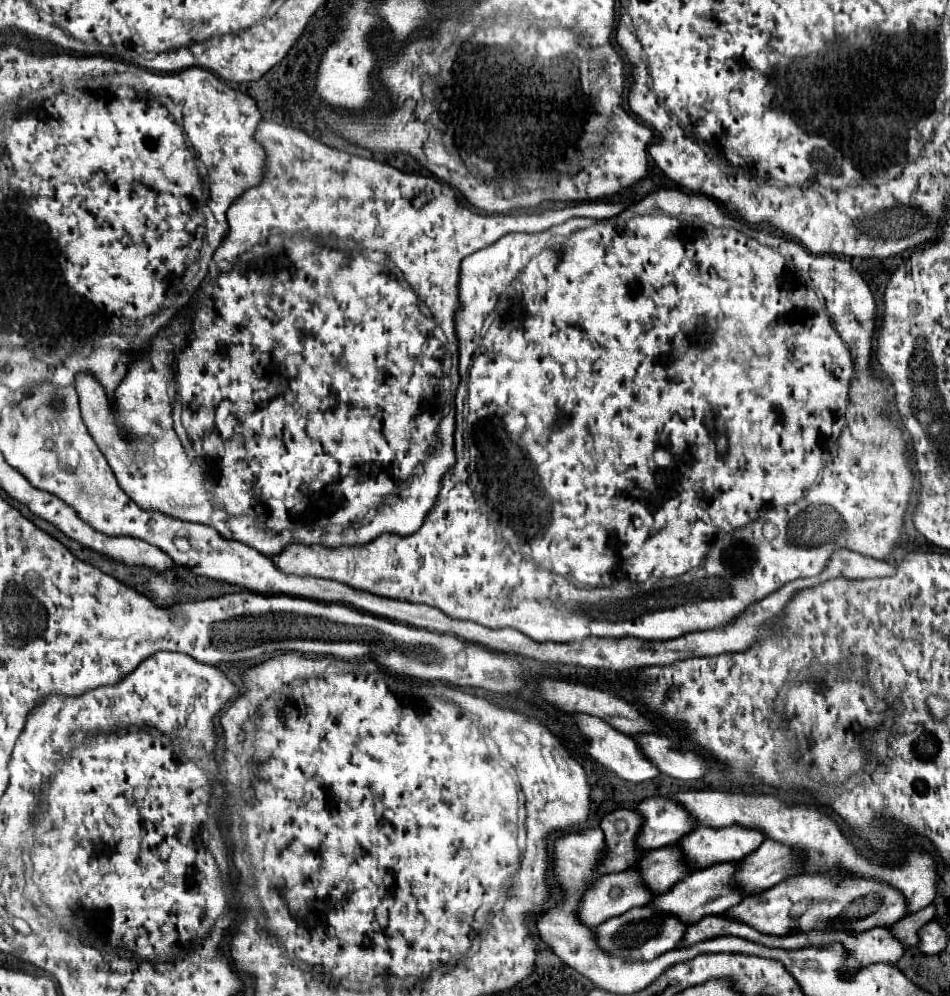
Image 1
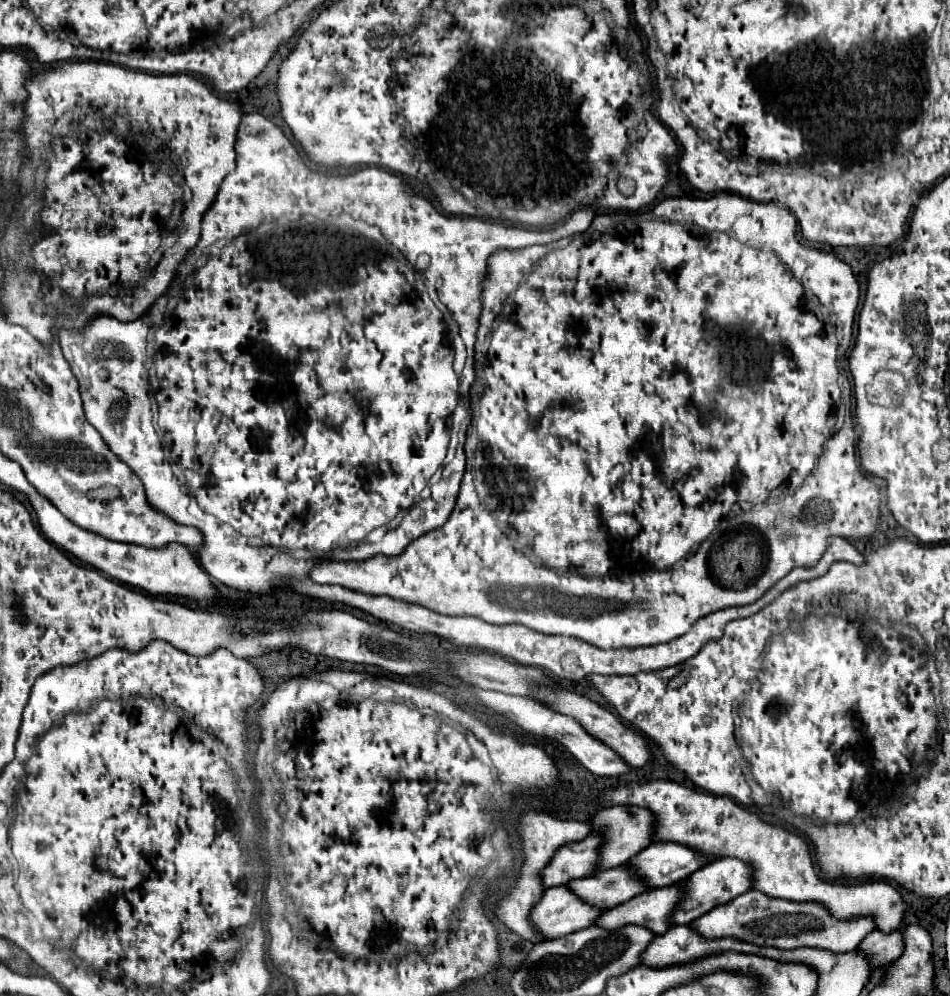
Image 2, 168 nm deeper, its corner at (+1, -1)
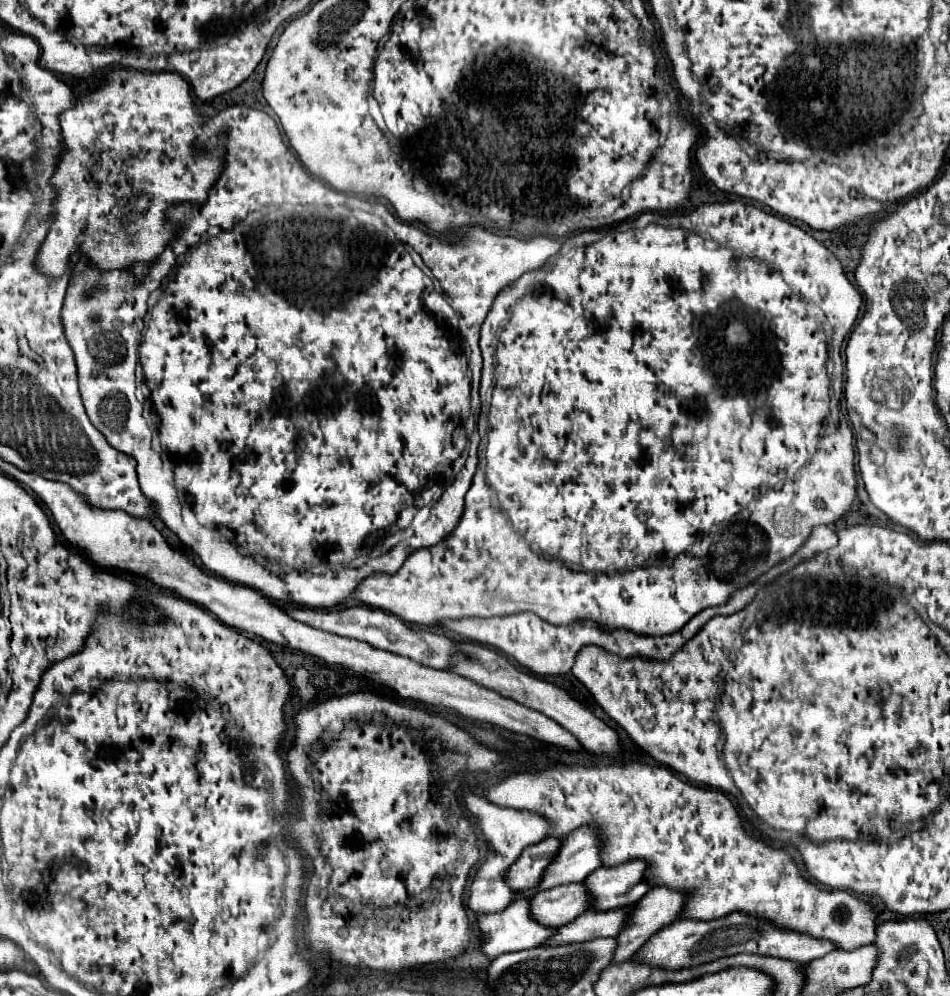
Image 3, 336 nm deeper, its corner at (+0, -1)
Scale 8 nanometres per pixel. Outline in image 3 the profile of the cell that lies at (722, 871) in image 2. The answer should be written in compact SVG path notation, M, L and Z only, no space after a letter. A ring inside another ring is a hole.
M655 887L637 903L639 911L635 911L635 923L617 937L619 951L615 951L615 961L629 959L649 941L651 935L675 923L685 911L687 893L671 887Z

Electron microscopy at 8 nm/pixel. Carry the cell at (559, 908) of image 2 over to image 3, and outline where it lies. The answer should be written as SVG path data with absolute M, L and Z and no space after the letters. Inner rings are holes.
M519 897L515 903L511 903L511 907L507 907L507 911L503 911L499 915L479 917L479 927L481 927L483 939L485 939L483 953L487 953L493 959L503 953L509 953L509 951L541 947L545 941L549 941L557 933L557 927L547 927L543 923L537 923L537 919L531 915L531 899L527 899L527 897Z

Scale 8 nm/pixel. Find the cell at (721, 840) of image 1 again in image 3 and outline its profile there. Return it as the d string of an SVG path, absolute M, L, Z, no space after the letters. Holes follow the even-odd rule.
M631 859L615 867L599 867L593 871L585 883L595 891L595 899L599 899L597 911L637 903L651 891L655 885L647 879L647 865L645 859Z

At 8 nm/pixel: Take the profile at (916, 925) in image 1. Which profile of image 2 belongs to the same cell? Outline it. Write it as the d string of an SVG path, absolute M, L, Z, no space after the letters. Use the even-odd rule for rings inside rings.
M896 929L892 933L882 933L882 931L870 931L870 935L866 935L866 939L862 939L862 943L856 947L858 953L862 953L868 963L872 965L872 969L880 969L886 963L892 963L894 959L898 959L898 955L902 955L904 945L902 945L902 933Z

